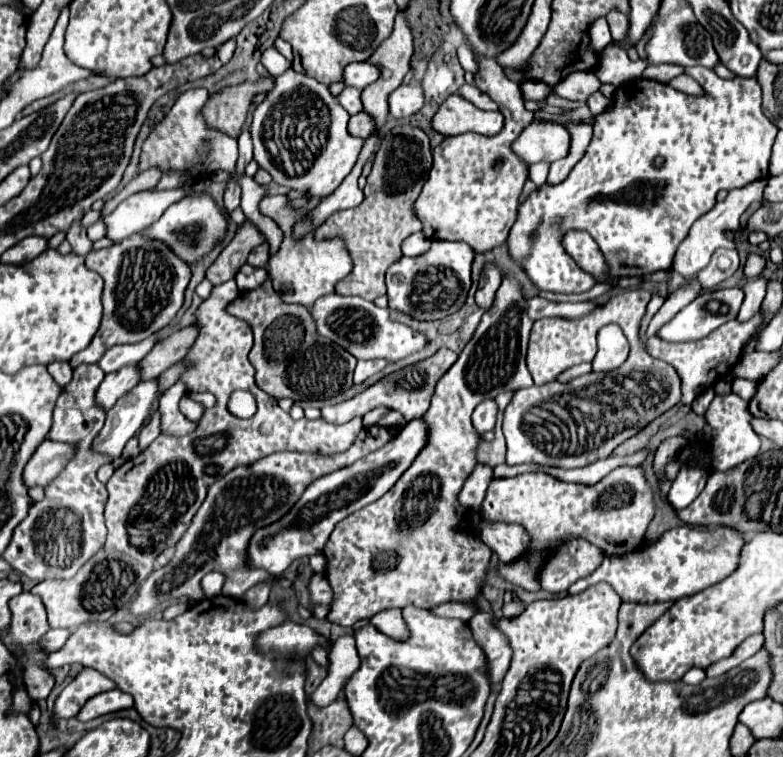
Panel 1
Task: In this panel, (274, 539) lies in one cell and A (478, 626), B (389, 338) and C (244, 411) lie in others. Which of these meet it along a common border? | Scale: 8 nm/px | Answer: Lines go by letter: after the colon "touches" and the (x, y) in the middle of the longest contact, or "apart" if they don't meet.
A: touches (387, 490)
B: apart
C: apart

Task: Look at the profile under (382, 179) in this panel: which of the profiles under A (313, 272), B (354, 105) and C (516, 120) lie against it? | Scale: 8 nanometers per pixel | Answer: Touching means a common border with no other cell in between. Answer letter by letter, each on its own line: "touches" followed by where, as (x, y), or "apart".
A: touches (346, 248)
B: apart
C: touches (420, 192)

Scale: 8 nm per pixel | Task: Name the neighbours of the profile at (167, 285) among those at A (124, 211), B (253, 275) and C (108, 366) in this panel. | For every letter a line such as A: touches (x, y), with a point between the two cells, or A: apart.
A: touches (127, 236)
B: apart
C: touches (123, 344)

